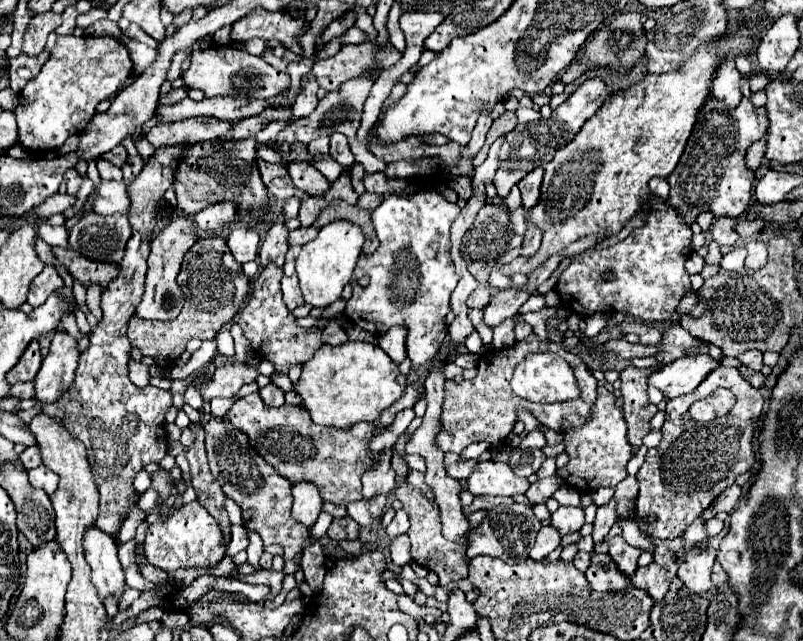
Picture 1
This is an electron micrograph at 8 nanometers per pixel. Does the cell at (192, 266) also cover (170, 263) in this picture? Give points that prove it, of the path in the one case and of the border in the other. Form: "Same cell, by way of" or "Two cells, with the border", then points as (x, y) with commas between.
Two cells, with the border (135, 315), (146, 320), (161, 321), (178, 317), (185, 302), (185, 296), (180, 285), (177, 283), (177, 277), (186, 252), (199, 240), (200, 236)

